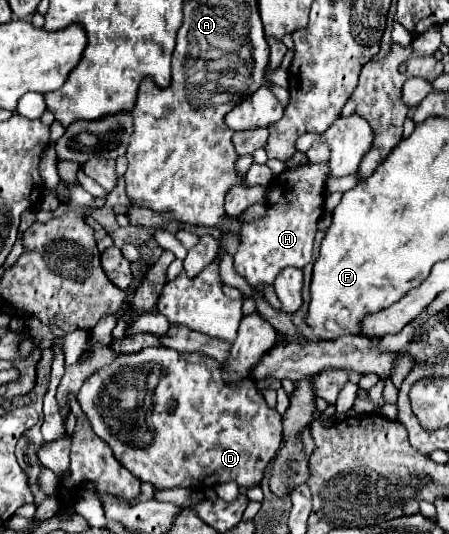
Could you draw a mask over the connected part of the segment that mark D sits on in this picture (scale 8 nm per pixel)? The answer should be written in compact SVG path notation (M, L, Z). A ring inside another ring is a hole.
M166 346L144 348L134 354L124 354L106 370L98 370L98 374L84 382L78 400L90 418L94 434L110 444L114 456L138 480L150 482L158 490L176 486L214 488L224 482L236 482L242 488L254 488L262 482L266 466L282 442L282 416L276 408L266 404L264 394L256 388L252 378L224 382L222 374L224 368L206 354L186 354ZM150 364L160 364L162 368L160 384L154 390L154 408L150 414L154 440L144 448L136 448L112 434L106 416L98 410L98 402L106 386L114 382L116 374L120 374L122 366L144 368Z

